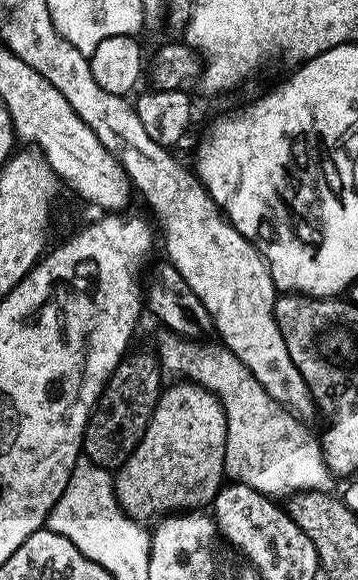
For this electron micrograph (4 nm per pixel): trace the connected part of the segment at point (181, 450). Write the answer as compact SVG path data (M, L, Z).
M175 382L172 384L175 384L172 388L167 386L162 389L159 405L153 410L151 421L145 430L145 434L141 438L141 442L137 446L137 450L133 450L133 454L119 469L117 469L113 476L117 502L125 510L127 516L132 516L132 518L140 522L148 522L147 520L151 519L151 521L154 521L156 518L162 518L168 514L178 514L188 510L202 509L204 506L210 505L212 501L214 501L215 495L225 483L223 463L225 462L225 446L227 445L227 419L225 418L223 403L219 401L212 392L202 388L200 384L192 384L190 382Z

